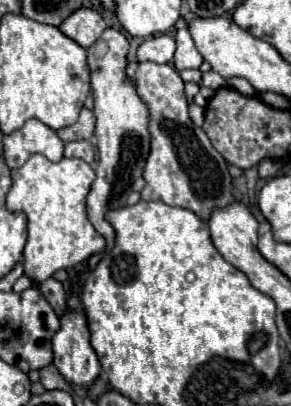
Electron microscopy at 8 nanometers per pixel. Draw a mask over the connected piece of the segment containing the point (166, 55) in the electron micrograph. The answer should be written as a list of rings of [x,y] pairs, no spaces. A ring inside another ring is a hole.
[[[157,35],[151,39],[145,39],[135,55],[135,61],[127,65],[127,75],[133,77],[135,69],[143,61],[153,61],[153,63],[171,63],[175,53],[175,41],[169,35]]]

